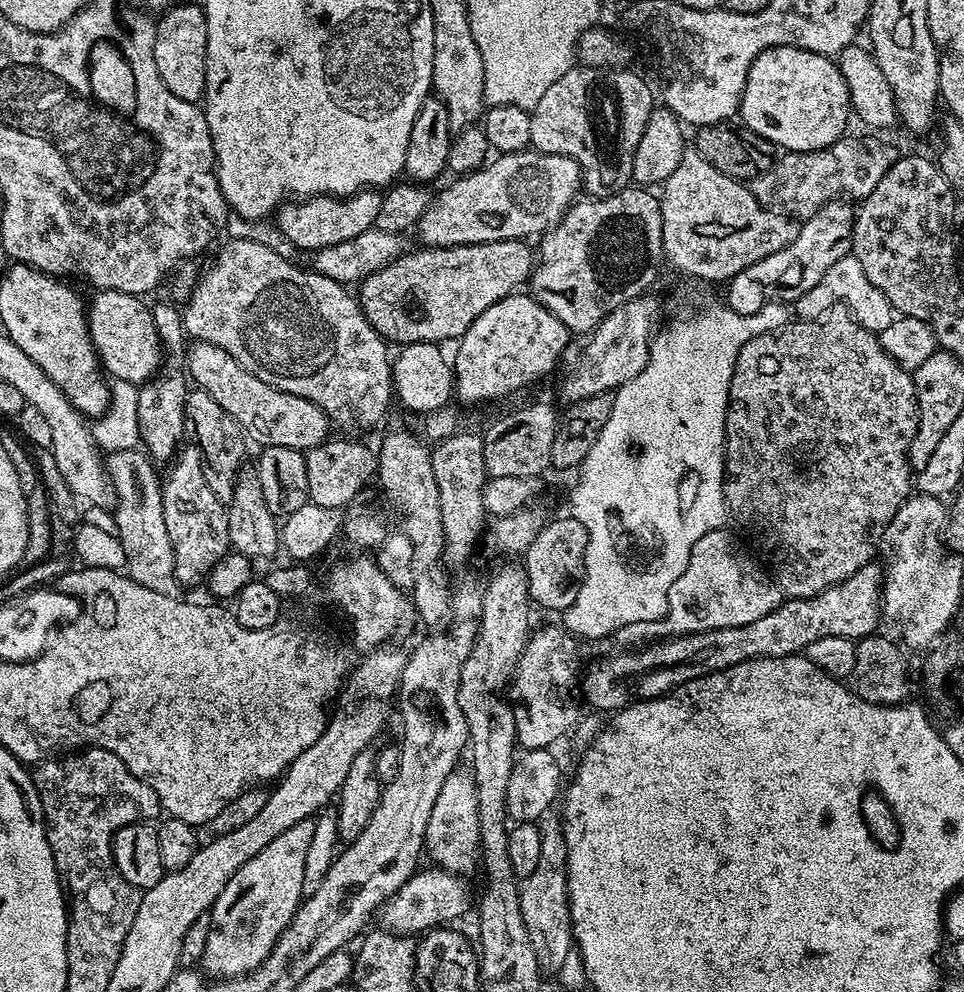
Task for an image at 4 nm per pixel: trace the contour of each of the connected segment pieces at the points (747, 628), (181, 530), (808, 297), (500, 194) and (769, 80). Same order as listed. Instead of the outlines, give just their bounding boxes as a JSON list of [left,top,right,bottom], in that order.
[[586,562,884,713],[161,446,230,585],[794,254,894,334],[418,150,581,248],[739,46,849,152]]

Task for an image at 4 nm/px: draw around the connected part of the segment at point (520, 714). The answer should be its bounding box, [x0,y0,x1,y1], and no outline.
[510,627,581,749]

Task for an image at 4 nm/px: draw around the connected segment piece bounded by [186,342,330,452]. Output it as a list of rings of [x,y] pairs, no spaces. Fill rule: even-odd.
[[[193,343],[186,353],[186,372],[194,381],[195,387],[210,394],[214,402],[218,402],[226,414],[234,417],[245,433],[251,439],[253,436],[260,446],[290,446],[304,452],[329,439],[330,421],[317,404],[289,392],[279,392],[272,384],[262,382],[262,378],[250,374],[246,366],[226,354],[222,346]]]

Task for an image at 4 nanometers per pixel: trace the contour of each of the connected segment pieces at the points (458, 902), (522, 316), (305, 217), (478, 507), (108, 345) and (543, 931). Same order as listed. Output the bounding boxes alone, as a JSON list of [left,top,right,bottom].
[[378,868,474,936],[454,294,570,404],[274,190,381,254],[431,430,490,564],[87,290,162,385],[520,814,574,974]]

